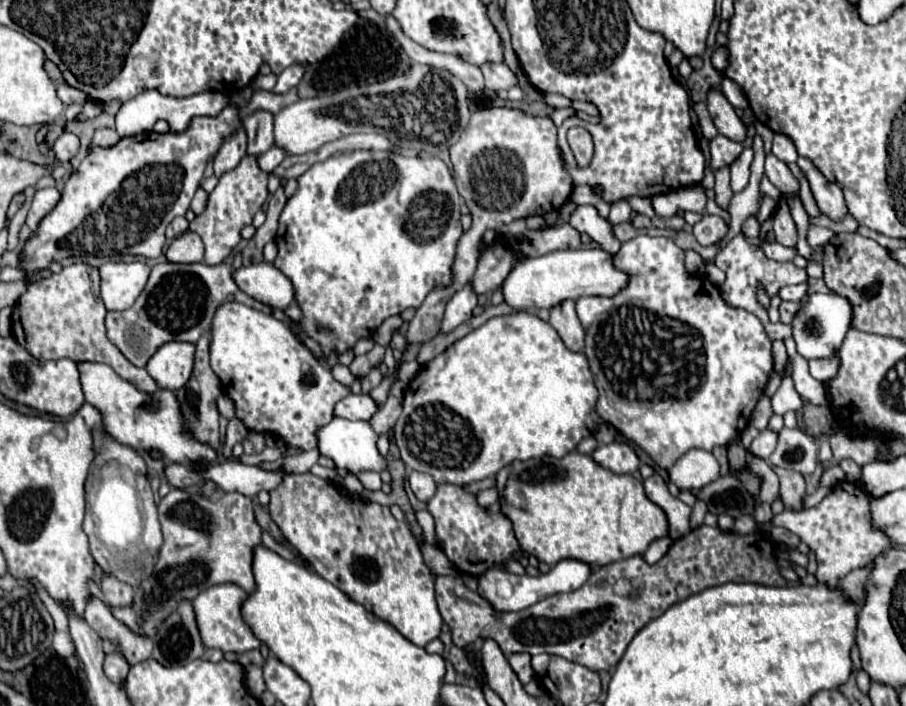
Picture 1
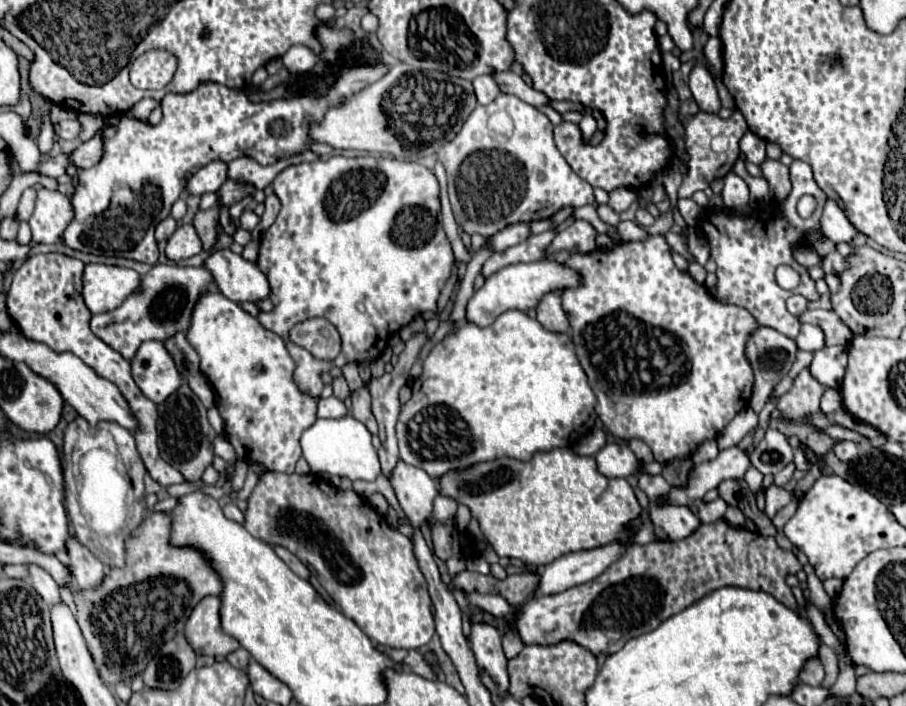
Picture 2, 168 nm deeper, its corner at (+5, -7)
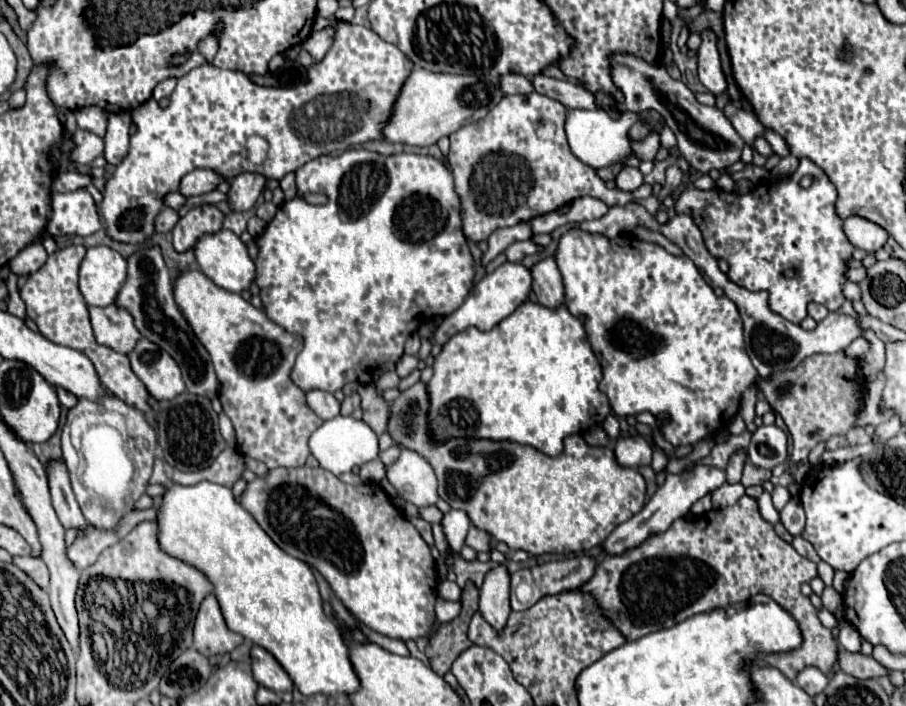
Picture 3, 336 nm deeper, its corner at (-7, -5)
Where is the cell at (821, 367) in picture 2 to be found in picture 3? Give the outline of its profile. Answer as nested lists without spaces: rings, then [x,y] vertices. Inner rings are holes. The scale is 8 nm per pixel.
[[[856,338],[856,340],[854,340],[850,346],[846,346],[842,352],[844,352],[848,358],[858,360],[866,350],[868,350],[868,342],[866,342],[864,338]]]

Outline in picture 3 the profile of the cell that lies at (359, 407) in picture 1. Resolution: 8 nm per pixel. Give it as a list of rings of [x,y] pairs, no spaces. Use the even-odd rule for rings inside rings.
[[[310,390],[306,392],[306,402],[322,420],[330,420],[340,414],[340,402],[330,392]]]

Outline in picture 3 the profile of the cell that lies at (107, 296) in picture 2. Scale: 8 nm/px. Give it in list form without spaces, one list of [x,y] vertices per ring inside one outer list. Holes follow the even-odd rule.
[[[88,248],[80,266],[80,292],[88,306],[110,306],[116,302],[128,278],[128,262],[112,248]]]

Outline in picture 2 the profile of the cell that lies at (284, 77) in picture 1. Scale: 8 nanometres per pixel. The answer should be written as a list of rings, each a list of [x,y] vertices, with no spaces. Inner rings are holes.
[[[296,44],[292,46],[286,56],[282,56],[284,66],[292,72],[292,74],[300,74],[300,72],[308,72],[314,68],[314,64],[318,62],[316,54],[312,48],[306,48],[304,44]]]

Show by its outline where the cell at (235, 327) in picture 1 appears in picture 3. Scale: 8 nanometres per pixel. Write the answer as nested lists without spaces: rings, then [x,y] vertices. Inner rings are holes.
[[[200,270],[182,272],[174,280],[174,298],[212,356],[222,386],[220,402],[234,424],[238,450],[248,458],[264,462],[268,468],[304,466],[310,456],[308,438],[322,424],[306,404],[306,394],[290,380],[304,338],[286,332],[240,294],[222,290]]]

